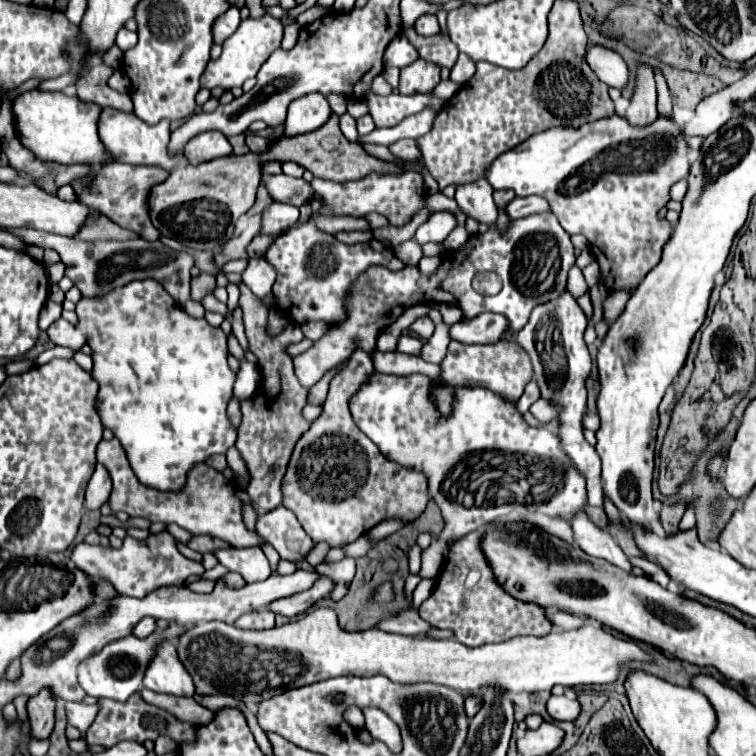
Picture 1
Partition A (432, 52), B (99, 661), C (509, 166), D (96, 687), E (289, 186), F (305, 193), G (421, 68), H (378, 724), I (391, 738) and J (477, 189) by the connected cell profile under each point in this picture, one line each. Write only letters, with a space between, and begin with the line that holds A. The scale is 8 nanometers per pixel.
A
B D
C
E F
G
H I
J

